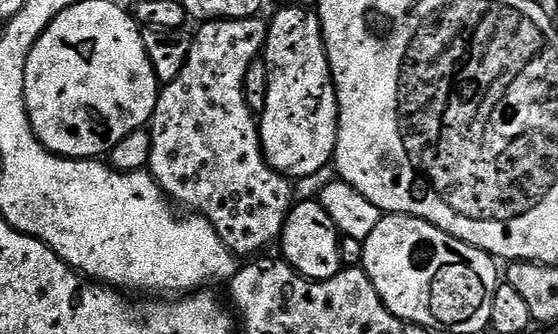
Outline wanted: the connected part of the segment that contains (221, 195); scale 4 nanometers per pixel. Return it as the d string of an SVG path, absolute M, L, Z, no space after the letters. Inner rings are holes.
M257 18L254 20L210 20L201 23L197 27L200 29L192 36L190 54L186 58L186 66L182 66L182 74L178 74L178 78L174 78L174 82L161 87L160 95L156 98L156 109L150 121L152 149L150 150L148 168L156 183L160 185L164 195L179 205L181 209L198 216L204 216L210 222L210 226L214 226L214 230L218 230L218 238L222 238L222 242L238 258L252 258L263 253L260 252L263 248L268 248L271 244L273 247L279 241L288 217L288 211L292 209L294 203L294 197L292 197L293 181L289 177L281 176L280 173L275 172L266 162L264 151L260 145L260 126L257 117L248 108L247 100L244 97L247 71L250 70L251 63L263 53L264 43L268 40L268 24L262 21L263 19Z

